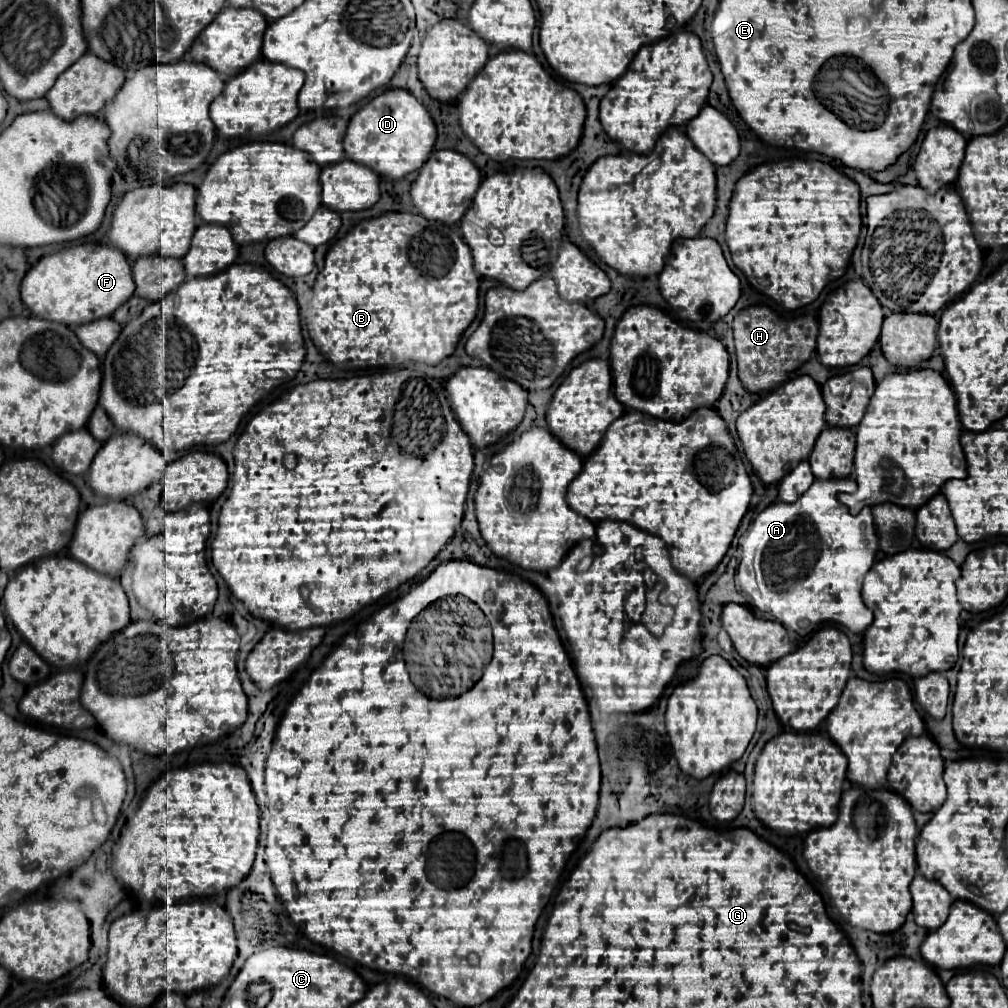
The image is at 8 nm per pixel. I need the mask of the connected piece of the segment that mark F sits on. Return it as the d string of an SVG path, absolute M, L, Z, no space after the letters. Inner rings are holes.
M83 243L47 255L27 271L21 283L21 299L31 313L39 319L63 325L83 325L99 317L111 317L113 311L133 295L133 291L135 283L127 257L119 253L119 249L101 243Z

